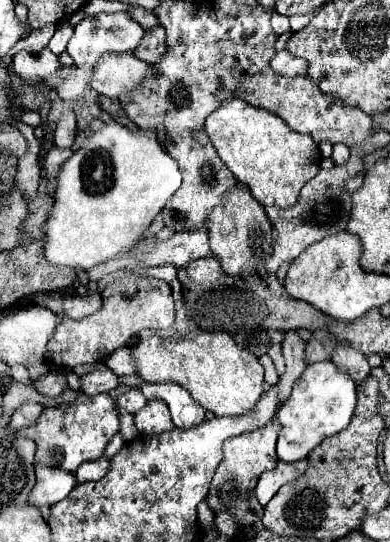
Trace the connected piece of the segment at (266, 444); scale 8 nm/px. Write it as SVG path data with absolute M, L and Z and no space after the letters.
M269 422L267 426L263 428L257 428L253 432L245 432L241 436L235 436L235 438L229 438L225 440L223 444L223 460L213 476L213 482L211 482L211 490L209 490L209 506L215 514L229 514L233 518L241 516L243 510L249 510L249 512L259 512L257 508L259 502L255 498L255 486L257 486L257 480L259 476L265 472L265 470L271 470L277 466L277 454L275 454L275 442L277 442L277 428L273 422Z

